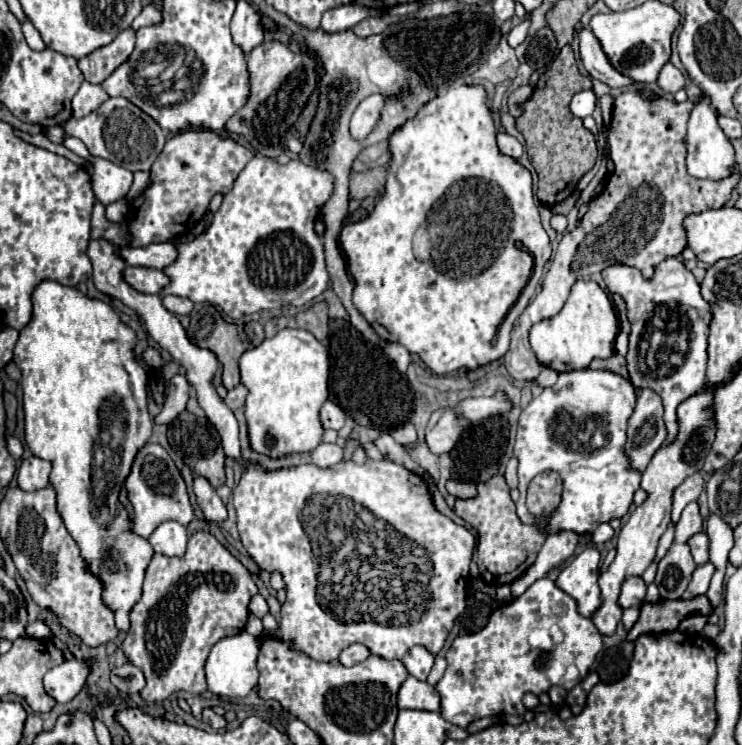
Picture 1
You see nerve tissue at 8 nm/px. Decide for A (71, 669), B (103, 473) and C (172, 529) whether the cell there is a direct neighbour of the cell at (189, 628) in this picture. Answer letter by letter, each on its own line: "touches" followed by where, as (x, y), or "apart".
A: apart
B: touches (140, 594)
C: touches (175, 555)

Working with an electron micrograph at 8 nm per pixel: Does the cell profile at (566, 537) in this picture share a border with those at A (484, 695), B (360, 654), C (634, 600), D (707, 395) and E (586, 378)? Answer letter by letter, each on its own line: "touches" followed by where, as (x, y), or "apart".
A: touches (529, 586)
B: apart
C: apart
D: apart
E: touches (566, 529)

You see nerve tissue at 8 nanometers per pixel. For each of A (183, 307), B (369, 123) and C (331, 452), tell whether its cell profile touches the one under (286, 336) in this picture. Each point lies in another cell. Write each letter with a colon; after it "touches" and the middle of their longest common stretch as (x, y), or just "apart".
A: apart
B: apart
C: touches (316, 446)

